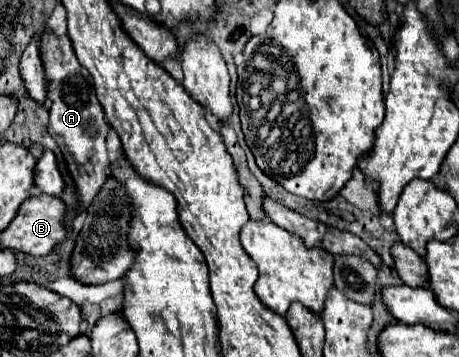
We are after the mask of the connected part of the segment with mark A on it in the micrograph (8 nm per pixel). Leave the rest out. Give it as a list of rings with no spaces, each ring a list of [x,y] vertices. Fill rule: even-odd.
[[[44,28],[42,60],[44,60],[44,68],[46,68],[46,78],[50,80],[48,98],[52,100],[52,106],[49,109],[48,132],[58,142],[62,154],[68,162],[68,170],[76,182],[80,204],[82,204],[82,208],[86,208],[98,194],[98,188],[108,178],[106,166],[110,162],[108,162],[108,154],[106,154],[106,134],[108,134],[110,126],[104,118],[104,110],[100,106],[100,102],[96,100],[92,76],[76,60],[70,38],[56,38],[50,28]]]

